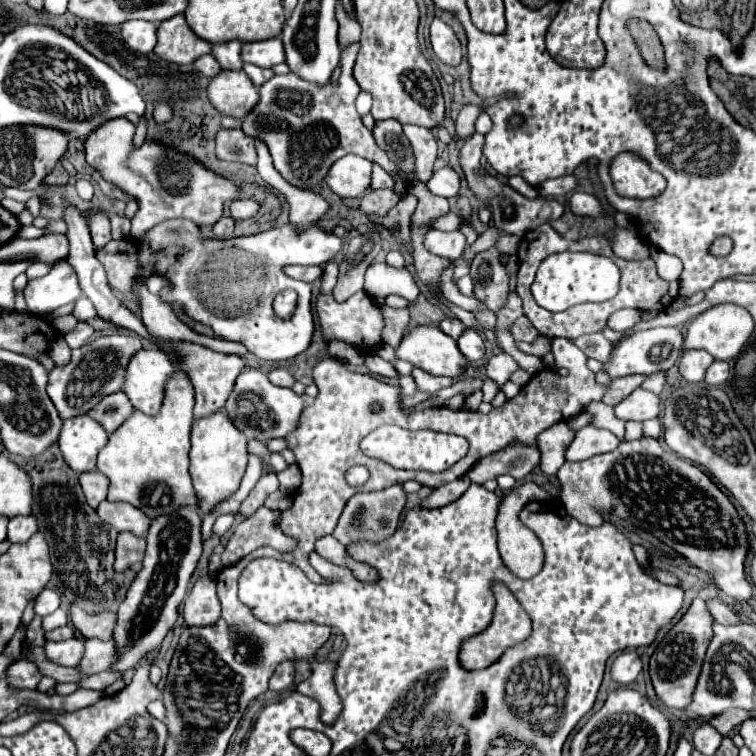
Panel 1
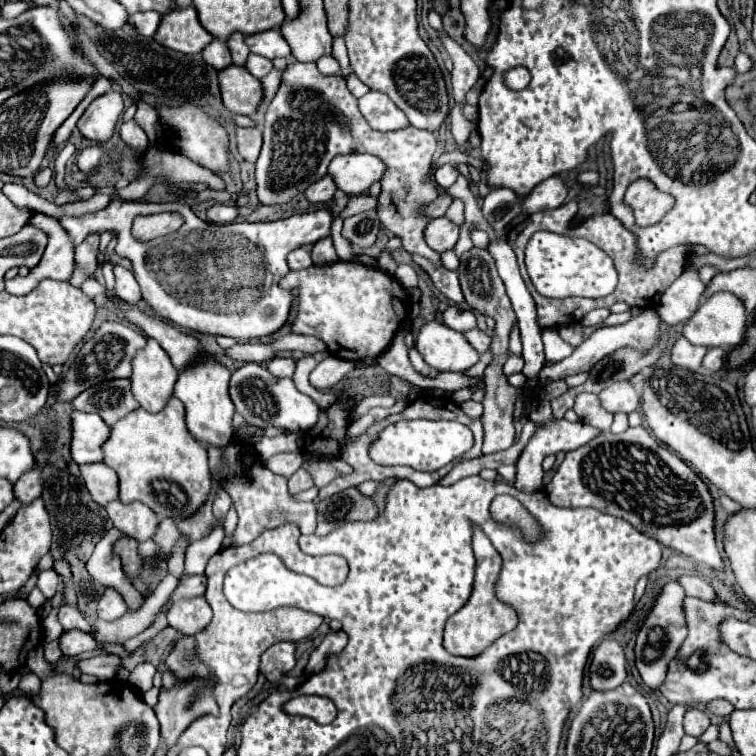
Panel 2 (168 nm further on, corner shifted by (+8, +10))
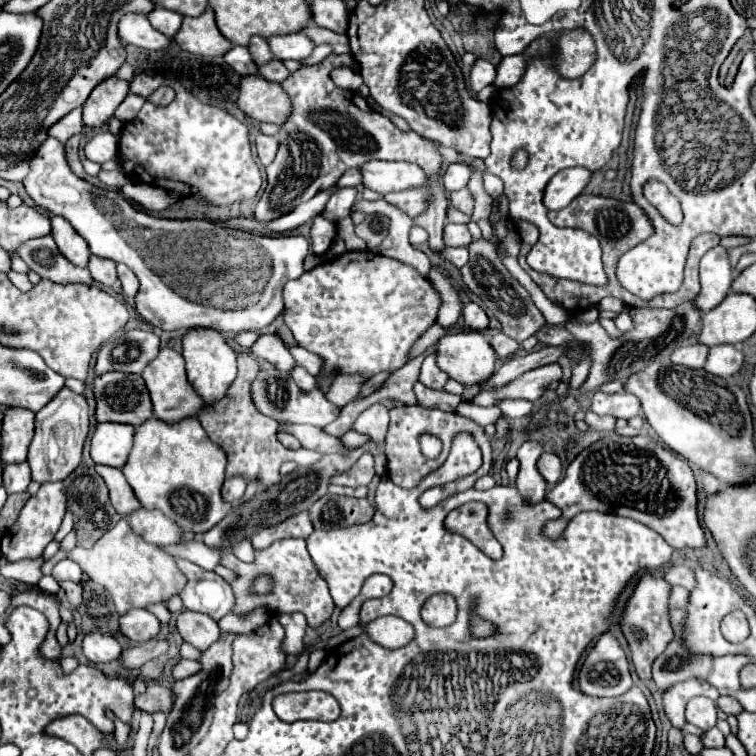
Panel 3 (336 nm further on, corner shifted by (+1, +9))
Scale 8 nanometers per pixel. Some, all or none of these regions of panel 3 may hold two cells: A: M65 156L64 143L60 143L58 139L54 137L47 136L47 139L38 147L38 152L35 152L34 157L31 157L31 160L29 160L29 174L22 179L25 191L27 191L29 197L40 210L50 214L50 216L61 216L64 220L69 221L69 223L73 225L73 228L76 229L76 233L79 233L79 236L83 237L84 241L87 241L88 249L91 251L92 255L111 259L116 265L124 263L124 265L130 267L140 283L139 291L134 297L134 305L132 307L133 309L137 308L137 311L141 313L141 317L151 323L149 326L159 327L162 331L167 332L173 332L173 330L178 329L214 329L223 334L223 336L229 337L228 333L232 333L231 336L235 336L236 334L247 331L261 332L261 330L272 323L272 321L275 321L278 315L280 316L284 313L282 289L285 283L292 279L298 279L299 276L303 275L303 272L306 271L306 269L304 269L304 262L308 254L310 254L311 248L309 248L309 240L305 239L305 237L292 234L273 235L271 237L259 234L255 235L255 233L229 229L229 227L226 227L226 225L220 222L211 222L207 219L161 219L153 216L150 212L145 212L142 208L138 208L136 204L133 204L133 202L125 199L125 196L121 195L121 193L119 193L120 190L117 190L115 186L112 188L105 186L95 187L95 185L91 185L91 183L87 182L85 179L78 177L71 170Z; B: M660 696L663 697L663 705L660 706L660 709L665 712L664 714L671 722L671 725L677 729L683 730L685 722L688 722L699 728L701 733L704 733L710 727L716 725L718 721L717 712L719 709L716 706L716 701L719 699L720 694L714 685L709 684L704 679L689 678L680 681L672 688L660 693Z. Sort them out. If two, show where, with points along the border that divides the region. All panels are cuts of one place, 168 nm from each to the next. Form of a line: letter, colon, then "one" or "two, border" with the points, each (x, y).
A: one
B: two, border (715, 702), (706, 695), (693, 696), (684, 708), (683, 717), (686, 721)

